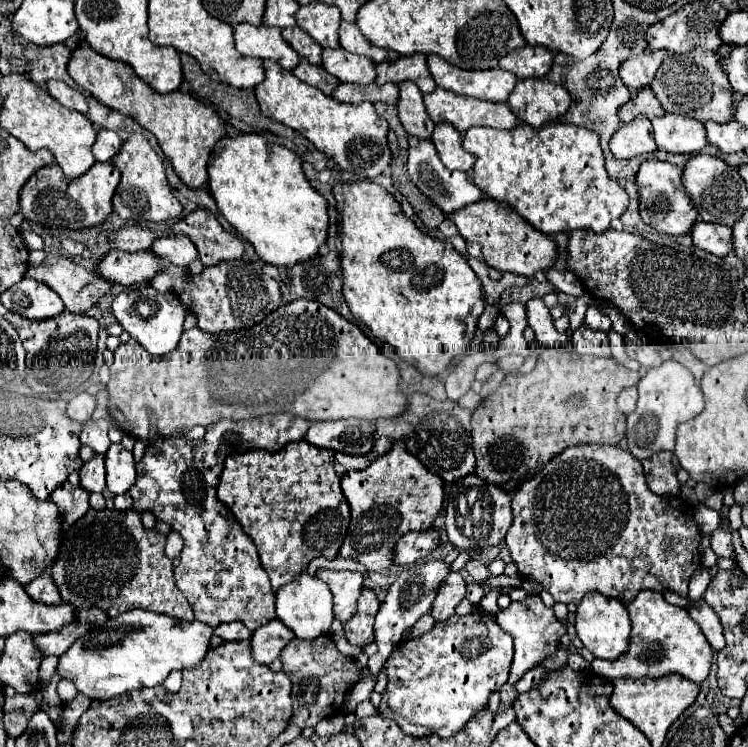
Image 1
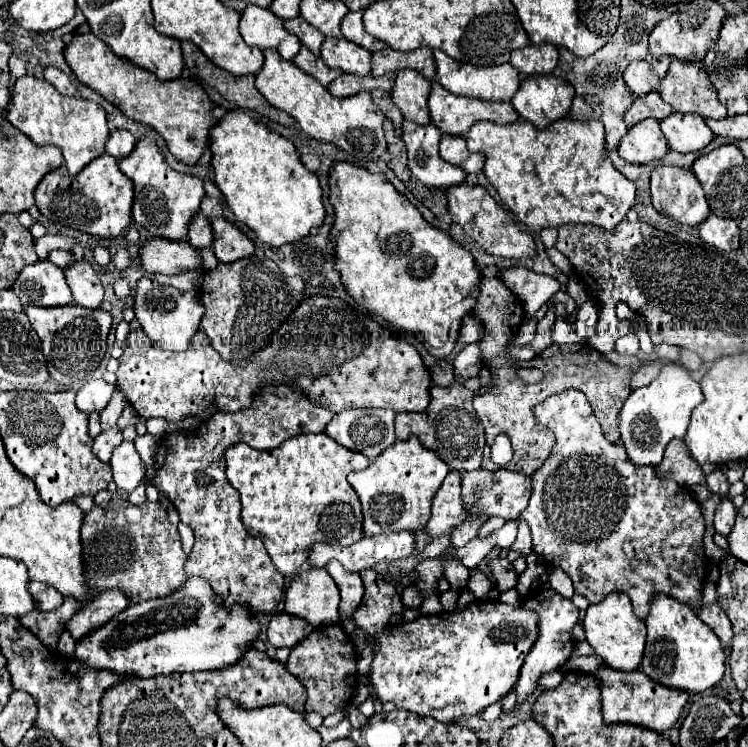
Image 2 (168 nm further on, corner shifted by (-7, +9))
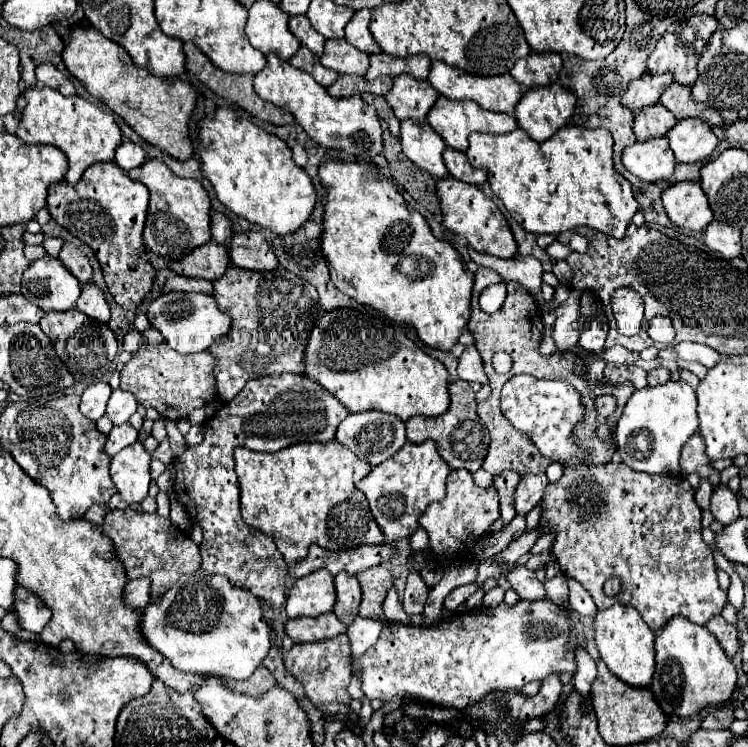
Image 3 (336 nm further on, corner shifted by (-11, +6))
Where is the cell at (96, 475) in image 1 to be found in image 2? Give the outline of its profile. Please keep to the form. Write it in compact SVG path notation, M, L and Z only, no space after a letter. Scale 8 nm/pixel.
M110 428L108 432L100 432L94 438L94 454L102 460L102 462L110 462L112 450L122 442L122 430L120 428Z

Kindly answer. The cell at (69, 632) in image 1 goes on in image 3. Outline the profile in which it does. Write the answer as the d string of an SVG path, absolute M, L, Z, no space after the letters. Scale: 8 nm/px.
M134 579L134 581L128 581L126 587L124 587L124 593L122 593L122 599L128 607L134 607L134 609L144 609L148 603L150 603L150 595L148 595L148 579Z

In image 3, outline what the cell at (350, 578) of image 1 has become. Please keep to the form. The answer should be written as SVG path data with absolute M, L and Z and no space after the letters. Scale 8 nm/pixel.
M340 571L340 575L334 575L334 585L336 585L336 607L334 607L334 615L344 623L350 625L356 615L358 615L358 607L362 601L362 589L356 577L348 575L346 571Z

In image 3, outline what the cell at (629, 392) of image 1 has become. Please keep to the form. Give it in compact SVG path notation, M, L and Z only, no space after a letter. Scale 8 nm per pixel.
M656 367L652 371L648 371L648 385L660 385L660 383L666 383L670 379L670 371L664 369L664 367Z

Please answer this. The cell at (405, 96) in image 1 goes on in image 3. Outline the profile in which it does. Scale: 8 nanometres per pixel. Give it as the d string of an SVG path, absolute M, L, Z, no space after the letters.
M412 75L394 77L394 87L386 95L386 101L398 121L412 119L418 123L426 121L426 115L436 99L438 91L428 81L414 79Z

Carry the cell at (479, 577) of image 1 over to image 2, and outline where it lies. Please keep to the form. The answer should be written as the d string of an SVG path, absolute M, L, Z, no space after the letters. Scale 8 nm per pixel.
M508 558L492 560L490 562L490 572L492 572L492 576L496 580L496 588L500 592L514 588L516 582L518 582L518 574L516 574L516 570L514 570L514 566L512 566L512 562Z

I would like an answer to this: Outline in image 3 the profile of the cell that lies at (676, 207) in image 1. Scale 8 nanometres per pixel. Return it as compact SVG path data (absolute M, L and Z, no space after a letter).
M698 181L672 183L668 189L664 189L662 203L674 225L692 231L704 231L704 227L714 219Z

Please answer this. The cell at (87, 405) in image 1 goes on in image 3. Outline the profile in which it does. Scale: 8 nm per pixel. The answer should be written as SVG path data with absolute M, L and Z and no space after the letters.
M94 383L94 385L86 387L86 391L82 393L80 411L88 419L98 421L106 413L106 403L110 399L110 393L112 393L112 389L108 383Z

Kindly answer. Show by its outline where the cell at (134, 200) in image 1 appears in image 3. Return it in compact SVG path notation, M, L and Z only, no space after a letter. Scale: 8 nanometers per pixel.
M148 159L128 175L150 191L148 217L144 227L144 243L164 259L178 259L196 245L210 241L210 197L198 179L184 179L170 171L160 159Z

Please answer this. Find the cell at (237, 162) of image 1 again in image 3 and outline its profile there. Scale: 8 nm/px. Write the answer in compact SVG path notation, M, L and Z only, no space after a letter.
M218 107L214 119L200 121L200 129L202 173L214 185L220 203L276 235L294 233L310 219L316 207L316 187L294 163L290 147L280 137L266 133L230 107Z

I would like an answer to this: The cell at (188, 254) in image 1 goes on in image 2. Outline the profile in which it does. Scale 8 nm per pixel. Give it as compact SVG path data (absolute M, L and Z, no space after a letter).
M198 212L190 224L188 242L196 248L208 248L212 244L212 226L202 212Z

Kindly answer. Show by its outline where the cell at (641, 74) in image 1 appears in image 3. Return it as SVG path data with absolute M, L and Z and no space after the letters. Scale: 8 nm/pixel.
M646 71L642 77L628 83L622 103L632 111L642 109L646 105L654 105L660 99L660 95L664 93L664 89L672 83L674 83L674 77L670 73L656 75L656 73Z

